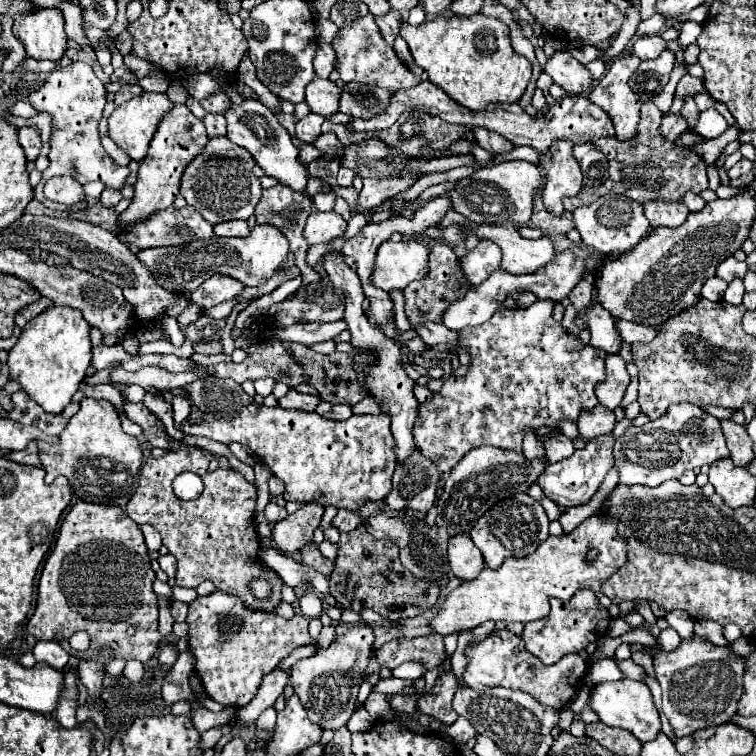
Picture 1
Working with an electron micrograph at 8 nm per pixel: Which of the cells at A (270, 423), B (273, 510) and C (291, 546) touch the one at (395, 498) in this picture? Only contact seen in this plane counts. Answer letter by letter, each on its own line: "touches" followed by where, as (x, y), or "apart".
A: touches (391, 483)
B: apart
C: apart

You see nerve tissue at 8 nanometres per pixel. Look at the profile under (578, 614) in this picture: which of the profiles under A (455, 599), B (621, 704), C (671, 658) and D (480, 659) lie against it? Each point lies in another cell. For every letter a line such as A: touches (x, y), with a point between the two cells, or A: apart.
A: touches (561, 600)
B: apart
C: apart
D: touches (540, 658)

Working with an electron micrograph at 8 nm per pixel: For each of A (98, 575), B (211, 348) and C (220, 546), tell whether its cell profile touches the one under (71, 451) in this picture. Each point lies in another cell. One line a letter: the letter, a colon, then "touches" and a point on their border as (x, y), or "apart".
A: touches (101, 504)
B: apart
C: touches (138, 484)

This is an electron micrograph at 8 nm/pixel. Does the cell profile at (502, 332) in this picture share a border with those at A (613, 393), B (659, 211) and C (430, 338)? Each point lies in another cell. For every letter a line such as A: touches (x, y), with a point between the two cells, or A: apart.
A: touches (602, 381)
B: apart
C: touches (459, 339)

